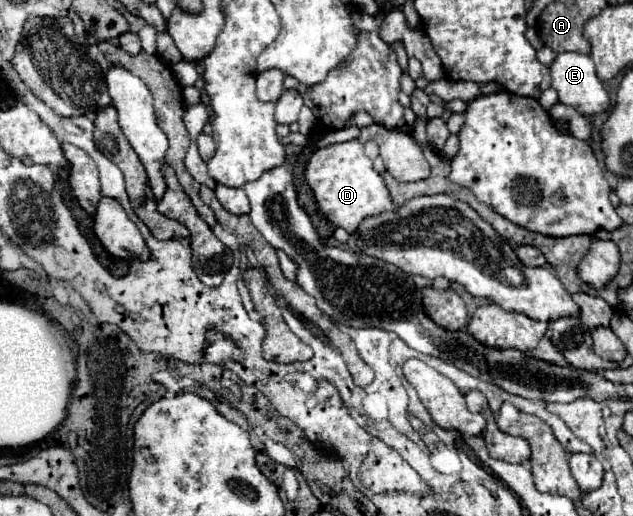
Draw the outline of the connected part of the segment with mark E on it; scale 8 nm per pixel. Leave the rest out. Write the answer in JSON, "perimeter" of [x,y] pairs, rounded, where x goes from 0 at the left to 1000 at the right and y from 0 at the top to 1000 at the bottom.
{"perimeter":[[[883,103],[870,126],[870,153],[883,196],[908,207],[918,223],[943,223],[962,207],[962,184],[930,107]]]}

